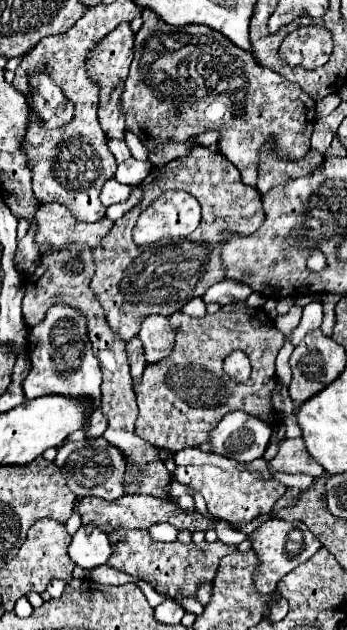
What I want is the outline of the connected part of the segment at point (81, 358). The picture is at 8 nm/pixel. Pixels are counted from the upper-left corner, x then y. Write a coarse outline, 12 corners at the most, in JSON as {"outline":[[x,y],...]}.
{"outline":[[76,309],[30,329],[26,399],[92,399],[82,429],[102,437],[102,371]]}

